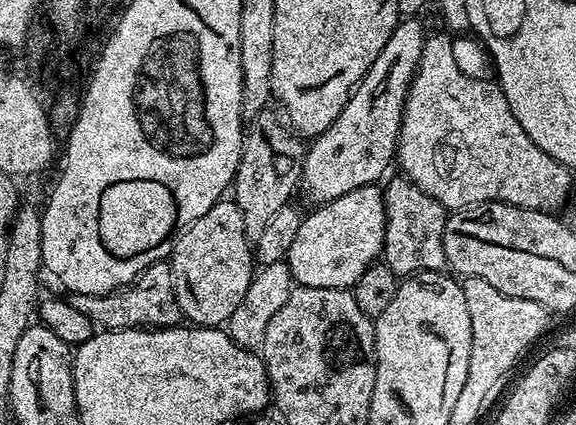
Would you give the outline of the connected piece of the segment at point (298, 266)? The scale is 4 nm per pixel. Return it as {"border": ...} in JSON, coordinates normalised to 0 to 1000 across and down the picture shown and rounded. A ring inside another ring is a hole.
{"border":[[[651,435],[613,445],[613,454],[542,496],[542,506],[528,504],[523,539],[495,602],[507,659],[521,675],[615,678],[627,642],[665,598],[672,504],[663,447]]]}

